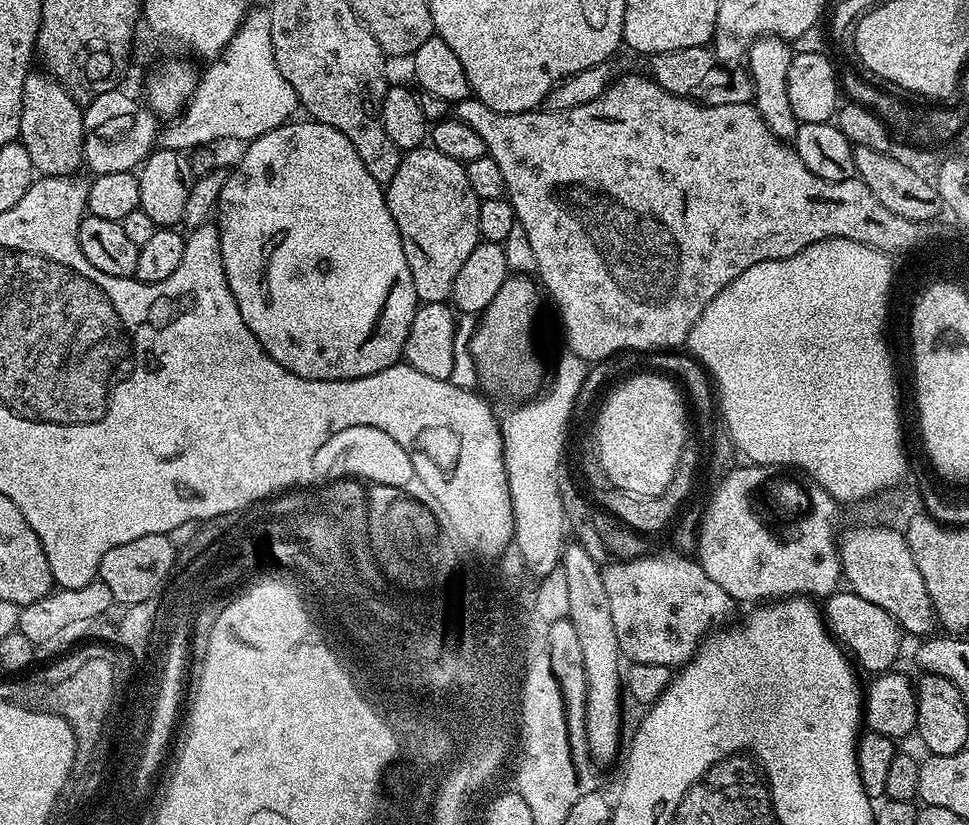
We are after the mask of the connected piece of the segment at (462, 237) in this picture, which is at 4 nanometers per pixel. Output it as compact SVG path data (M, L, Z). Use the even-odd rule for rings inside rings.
M431 146L407 149L400 157L398 174L394 174L394 178L386 185L386 195L388 209L402 238L402 250L406 250L406 262L410 266L410 278L414 278L417 301L420 304L451 301L458 270L462 270L462 265L466 258L470 258L474 246L482 242L478 230L480 199L466 179L464 165L454 158L446 158L446 154Z

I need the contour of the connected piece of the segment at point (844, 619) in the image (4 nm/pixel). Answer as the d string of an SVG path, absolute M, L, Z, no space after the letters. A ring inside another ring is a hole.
M837 590L823 601L822 615L837 644L846 649L861 669L864 667L871 674L879 674L895 665L892 663L900 656L902 629L895 618L882 610L882 606L874 606L874 602L866 602L866 598L858 598L858 594L850 590Z

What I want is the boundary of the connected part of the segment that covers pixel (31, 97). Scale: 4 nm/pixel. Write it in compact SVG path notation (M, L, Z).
M29 71L23 83L19 143L26 147L33 169L43 176L70 176L83 165L84 115L79 101L43 71Z

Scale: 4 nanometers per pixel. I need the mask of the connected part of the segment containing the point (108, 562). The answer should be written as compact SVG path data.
M146 534L142 538L134 538L134 542L122 542L122 546L114 546L114 550L106 550L100 563L99 580L110 586L110 594L115 603L125 606L144 606L152 595L159 593L169 583L173 575L172 567L176 564L178 549L171 544L168 534Z

